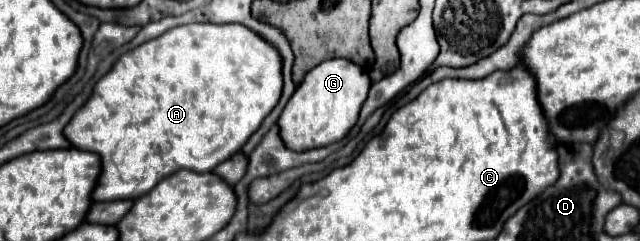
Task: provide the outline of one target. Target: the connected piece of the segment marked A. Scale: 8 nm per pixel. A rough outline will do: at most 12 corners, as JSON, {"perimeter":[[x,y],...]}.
{"perimeter":[[185,24],[123,54],[67,124],[93,200],[211,172],[275,108],[281,52]]}

